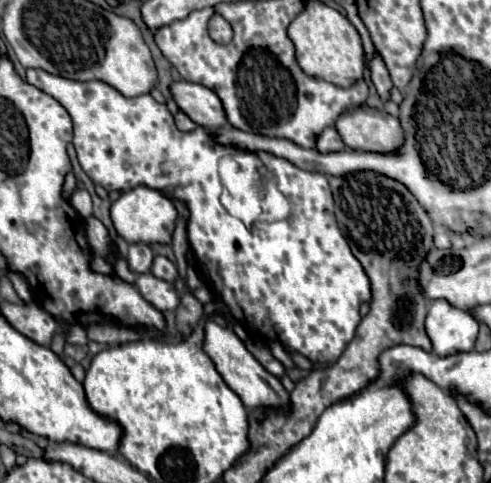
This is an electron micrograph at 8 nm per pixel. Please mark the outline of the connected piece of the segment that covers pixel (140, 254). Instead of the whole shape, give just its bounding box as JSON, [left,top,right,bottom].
[126,244,154,274]

